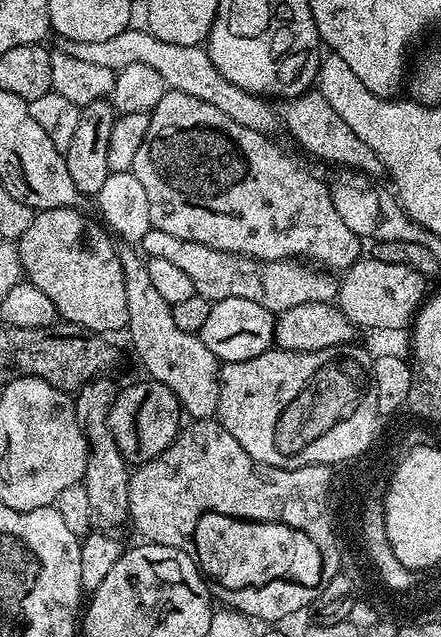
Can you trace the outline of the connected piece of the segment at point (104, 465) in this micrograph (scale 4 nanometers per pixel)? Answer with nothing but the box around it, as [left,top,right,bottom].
[74,378,129,531]

